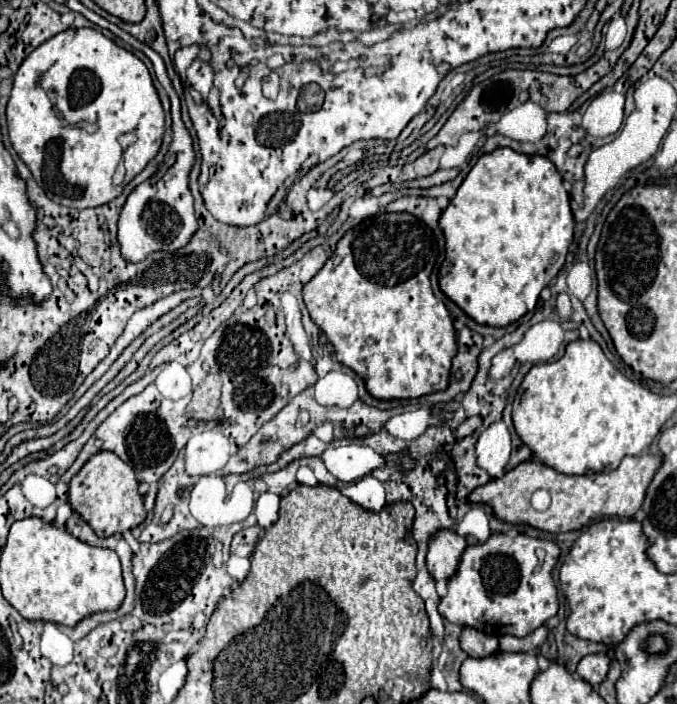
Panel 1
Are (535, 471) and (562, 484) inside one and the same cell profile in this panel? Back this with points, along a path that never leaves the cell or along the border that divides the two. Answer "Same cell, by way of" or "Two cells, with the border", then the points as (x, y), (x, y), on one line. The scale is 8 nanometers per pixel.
Same cell, by way of (548, 482)

